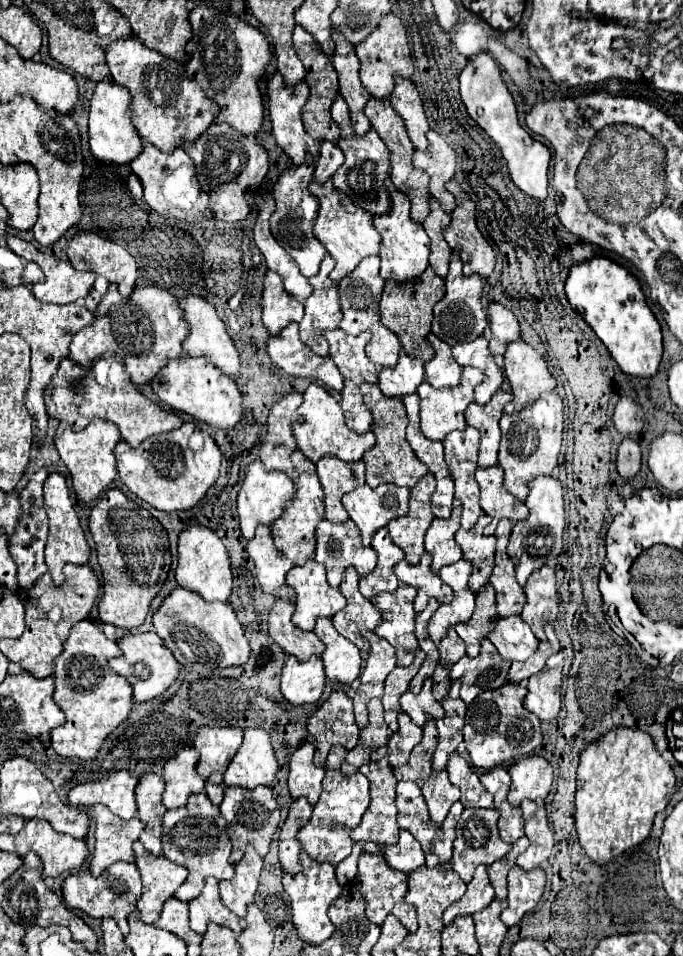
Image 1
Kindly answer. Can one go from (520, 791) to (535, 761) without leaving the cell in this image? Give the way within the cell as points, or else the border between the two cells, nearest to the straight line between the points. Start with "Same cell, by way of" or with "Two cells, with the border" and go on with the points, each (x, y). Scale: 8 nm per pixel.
Same cell, by way of (526, 784)

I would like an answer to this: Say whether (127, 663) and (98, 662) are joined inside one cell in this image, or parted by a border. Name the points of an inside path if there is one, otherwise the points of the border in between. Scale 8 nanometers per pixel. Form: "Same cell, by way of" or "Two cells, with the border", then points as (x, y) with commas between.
Two cells, with the border (117, 642), (122, 655), (109, 659), (109, 667), (116, 674), (123, 676), (130, 682), (133, 688), (134, 703)

